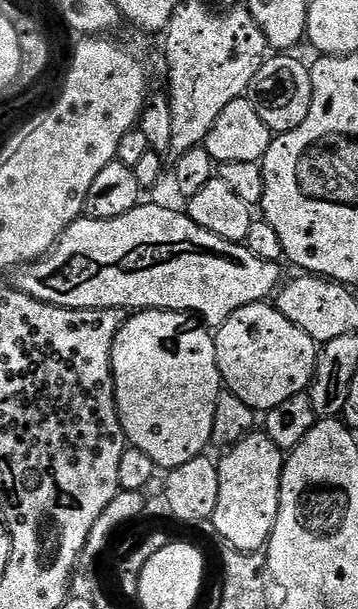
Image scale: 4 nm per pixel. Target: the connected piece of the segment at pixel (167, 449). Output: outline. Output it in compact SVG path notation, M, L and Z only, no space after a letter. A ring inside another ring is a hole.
M142 310L134 313L132 316L126 317L122 322L121 328L115 336L115 344L113 345L113 351L111 352L111 364L113 365L113 379L115 380L115 396L117 397L117 411L121 417L121 427L125 430L125 436L129 446L139 448L143 452L147 452L147 456L151 456L151 460L162 471L168 472L174 470L179 464L187 464L187 460L195 460L202 457L206 453L205 445L208 447L213 441L213 425L215 424L215 404L219 400L219 396L223 393L223 383L221 380L221 373L217 367L217 357L215 356L215 344L213 343L214 335L210 333L208 329L194 315L186 314L179 310Z

